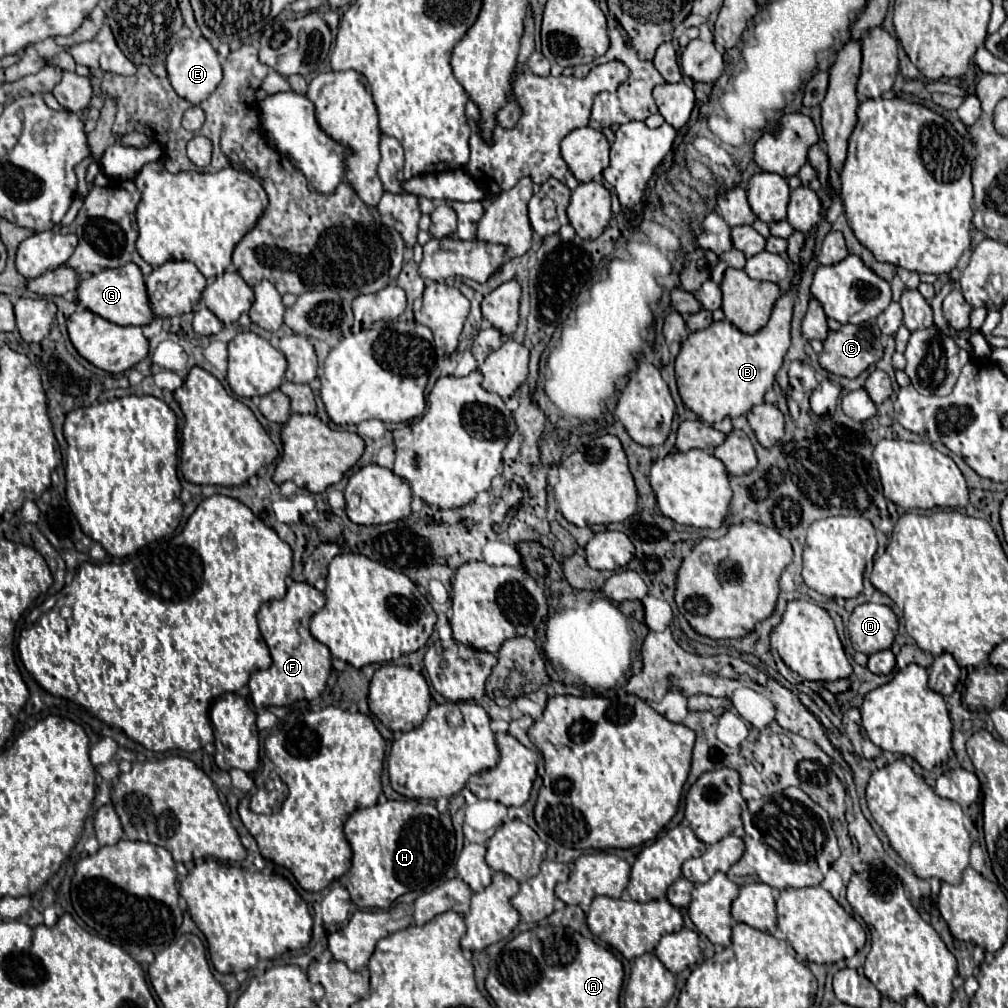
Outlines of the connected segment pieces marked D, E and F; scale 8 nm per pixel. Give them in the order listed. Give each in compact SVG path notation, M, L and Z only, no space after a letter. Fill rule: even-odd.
M862 603L852 611L848 621L848 635L854 649L866 655L888 649L894 641L896 631L898 619L888 605Z
M190 37L190 39L178 41L174 45L174 49L168 53L166 69L168 69L168 79L174 87L174 91L180 97L186 97L194 105L204 101L222 81L222 67L220 67L220 61L218 61L218 53L210 45L210 41L204 39L204 37L200 37L200 39Z
M292 583L288 587L288 593L280 601L268 601L260 607L258 623L262 637L270 649L272 655L272 667L264 671L256 671L250 677L250 699L252 703L262 707L272 705L292 705L300 699L316 699L326 687L326 681L332 671L332 655L328 647L320 641L316 641L310 635L308 623L310 617L324 607L326 599L324 593L314 589L308 583Z

